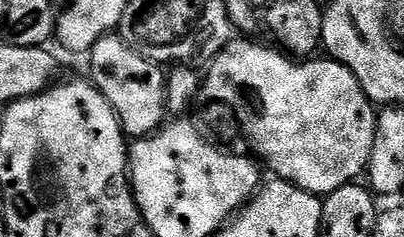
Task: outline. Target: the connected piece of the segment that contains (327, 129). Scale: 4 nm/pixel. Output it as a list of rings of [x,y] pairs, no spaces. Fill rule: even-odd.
[[[233,39],[211,58],[208,78],[202,81],[202,93],[212,101],[221,101],[236,118],[251,152],[279,180],[297,185],[308,193],[327,195],[338,187],[355,182],[365,172],[374,147],[376,114],[373,102],[362,91],[360,80],[341,61],[323,59],[296,60],[275,48],[255,45],[252,39]]]

